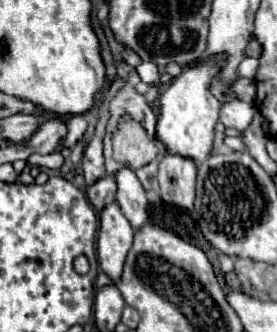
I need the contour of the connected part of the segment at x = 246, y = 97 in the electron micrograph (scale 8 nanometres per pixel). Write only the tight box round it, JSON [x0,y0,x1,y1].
[231,79,257,103]

